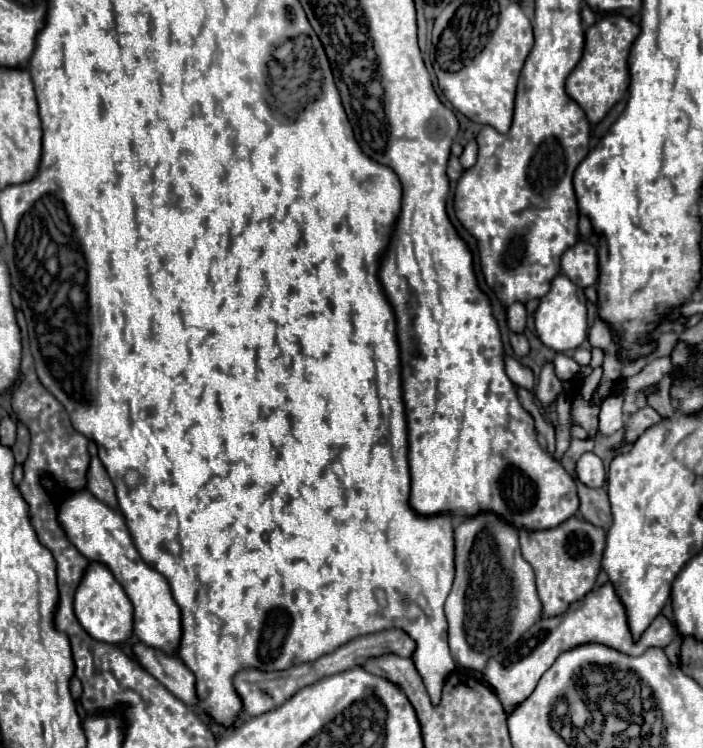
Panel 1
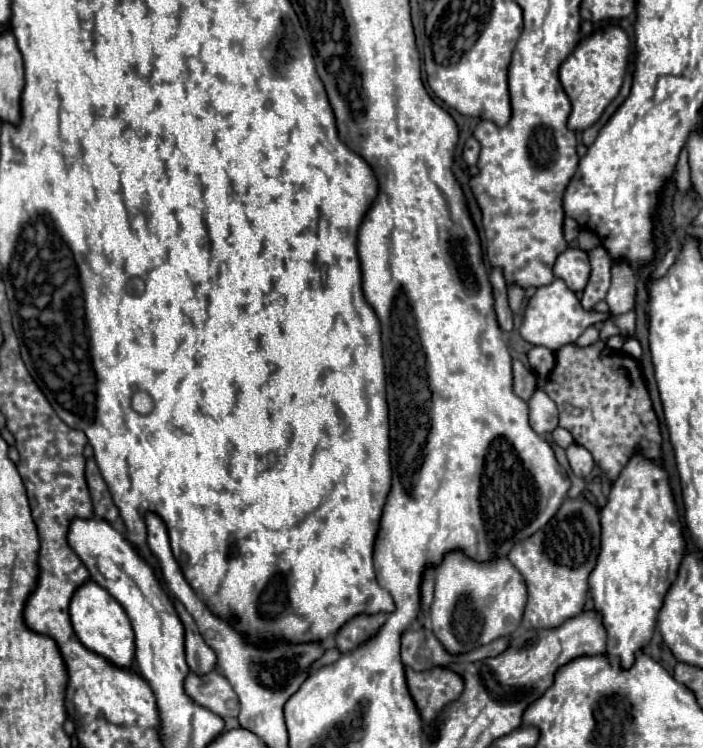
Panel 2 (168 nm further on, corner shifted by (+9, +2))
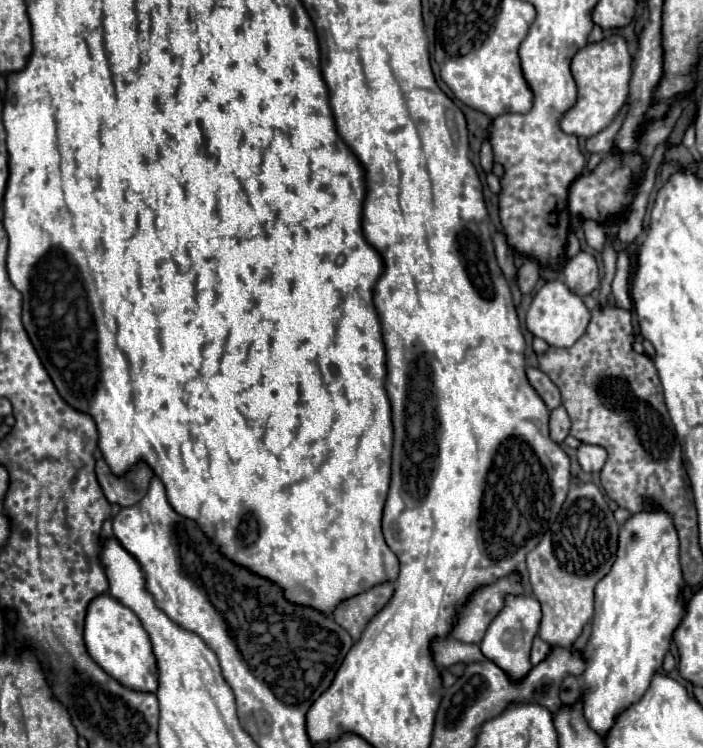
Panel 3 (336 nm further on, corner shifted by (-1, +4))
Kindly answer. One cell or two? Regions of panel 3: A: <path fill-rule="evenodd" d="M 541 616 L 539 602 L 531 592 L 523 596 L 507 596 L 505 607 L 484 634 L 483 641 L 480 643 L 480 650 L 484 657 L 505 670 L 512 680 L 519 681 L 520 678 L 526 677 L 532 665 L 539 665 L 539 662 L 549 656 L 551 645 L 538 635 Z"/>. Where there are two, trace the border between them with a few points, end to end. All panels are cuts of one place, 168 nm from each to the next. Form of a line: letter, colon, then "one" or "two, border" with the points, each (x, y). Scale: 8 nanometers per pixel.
A: two, border (537, 635), (532, 638), (529, 650), (529, 660), (532, 664)

